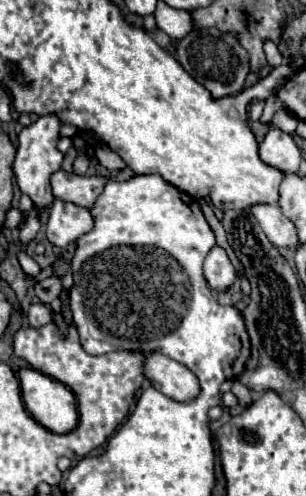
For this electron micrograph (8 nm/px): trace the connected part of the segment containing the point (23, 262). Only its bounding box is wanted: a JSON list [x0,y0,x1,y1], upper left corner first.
[18,251,40,277]

